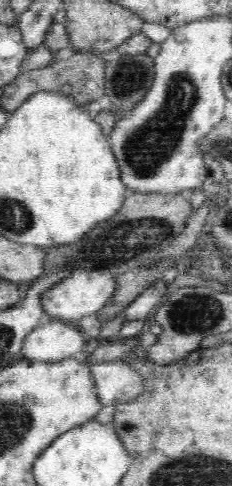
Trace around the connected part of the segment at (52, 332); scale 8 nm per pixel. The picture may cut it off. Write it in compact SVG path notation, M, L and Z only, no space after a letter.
M46 320L27 334L20 357L49 361L75 358L81 356L87 339L81 328L75 329L73 323Z

